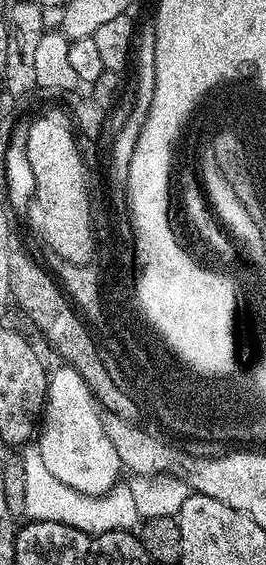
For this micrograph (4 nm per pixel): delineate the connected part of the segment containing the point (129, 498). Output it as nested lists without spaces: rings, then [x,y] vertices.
[[[38,446],[22,448],[21,458],[25,469],[25,511],[24,516],[31,521],[57,521],[79,529],[81,533],[100,535],[110,531],[131,531],[138,528],[141,518],[133,501],[132,490],[126,482],[120,481],[107,490],[106,495],[82,495],[77,489],[69,489],[53,473],[49,473],[45,461],[41,461]]]

